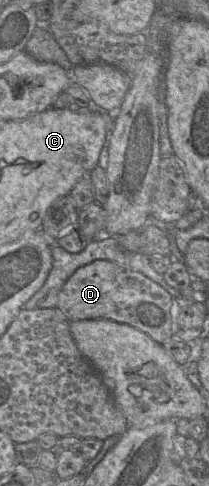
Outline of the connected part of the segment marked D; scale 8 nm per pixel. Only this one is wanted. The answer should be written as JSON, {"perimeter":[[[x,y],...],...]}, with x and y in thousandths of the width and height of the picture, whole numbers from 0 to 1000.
{"perimeter":[[[455,535],[373,551],[301,586],[268,634],[325,660],[536,658],[632,671],[766,708],[828,693],[837,613],[689,564],[517,535]]]}

